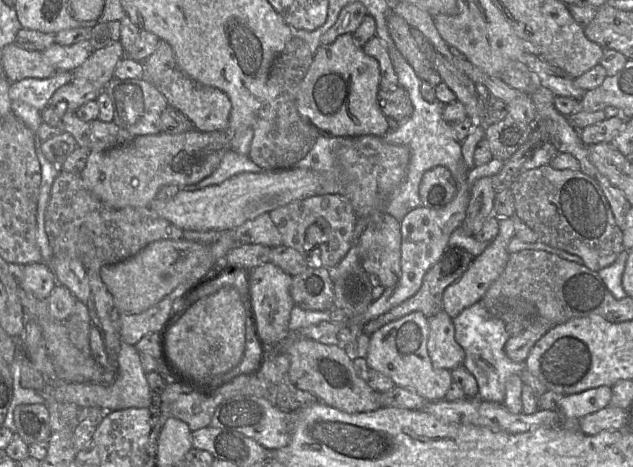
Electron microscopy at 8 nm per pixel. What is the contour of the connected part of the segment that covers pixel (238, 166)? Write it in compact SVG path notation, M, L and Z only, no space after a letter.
M228 150L222 157L218 167L206 178L196 184L178 186L179 190L194 191L207 186L219 185L225 180L240 173L259 173L263 171L248 156Z

